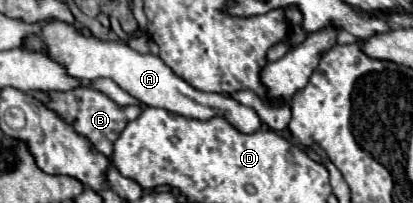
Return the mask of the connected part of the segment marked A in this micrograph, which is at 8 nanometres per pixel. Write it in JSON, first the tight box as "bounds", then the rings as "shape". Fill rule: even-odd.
{"bounds":[22,22,262,134],"shape":[[[48,22],[42,26],[40,34],[32,34],[32,36],[24,38],[22,48],[30,50],[30,52],[46,54],[50,60],[64,66],[68,76],[78,78],[82,82],[92,82],[96,78],[110,78],[122,90],[126,90],[128,94],[132,94],[146,106],[164,108],[168,112],[180,114],[184,118],[194,118],[194,120],[210,120],[214,116],[222,116],[242,134],[254,134],[262,128],[262,122],[252,108],[242,106],[232,96],[208,94],[208,92],[196,90],[186,80],[178,78],[160,60],[160,56],[138,54],[136,50],[132,50],[128,44],[122,44],[122,42],[110,42],[110,40],[100,40],[96,36],[84,36],[74,24]]]}

